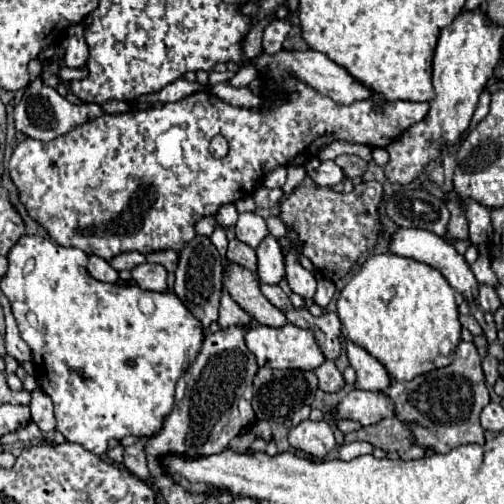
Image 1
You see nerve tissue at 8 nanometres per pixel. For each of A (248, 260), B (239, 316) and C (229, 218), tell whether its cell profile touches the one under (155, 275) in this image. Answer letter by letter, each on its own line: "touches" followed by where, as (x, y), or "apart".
A: apart
B: apart
C: apart

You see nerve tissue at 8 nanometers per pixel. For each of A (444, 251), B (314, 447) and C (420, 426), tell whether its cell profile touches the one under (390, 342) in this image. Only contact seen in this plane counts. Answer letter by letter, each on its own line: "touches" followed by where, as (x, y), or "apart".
A: touches (433, 268)
B: apart
C: touches (433, 369)

